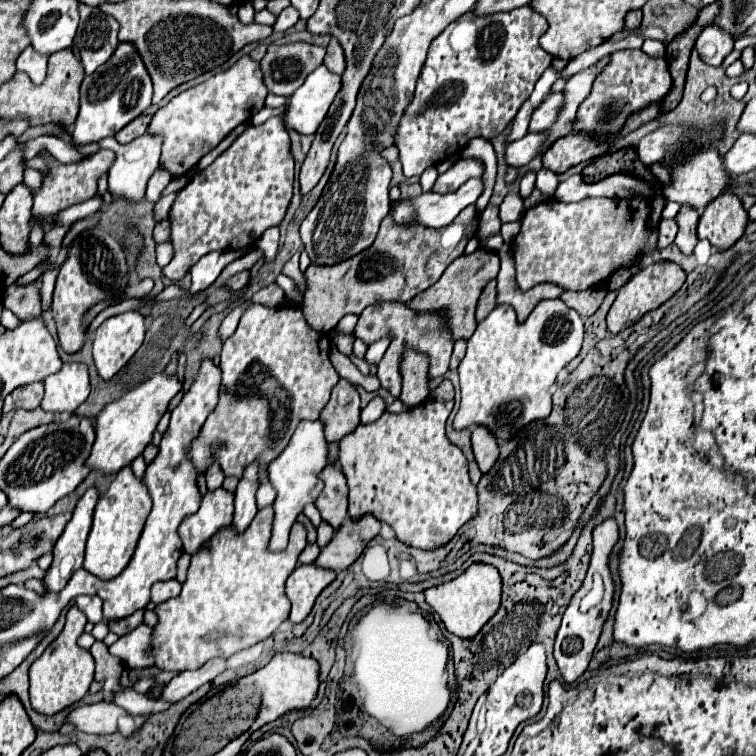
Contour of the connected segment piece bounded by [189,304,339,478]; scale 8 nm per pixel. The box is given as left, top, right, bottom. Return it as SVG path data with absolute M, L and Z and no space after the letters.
M251 304L251 308L247 308L241 316L237 330L223 342L219 364L223 370L223 390L219 404L203 424L199 438L189 450L197 470L205 472L213 462L219 462L225 476L241 478L245 466L253 460L259 460L259 468L265 470L267 464L287 446L289 438L299 426L299 420L319 418L319 412L327 404L333 386L339 382L339 374L329 360L329 352L331 342L327 334L313 330L299 306L283 304L277 308L267 308L263 304Z

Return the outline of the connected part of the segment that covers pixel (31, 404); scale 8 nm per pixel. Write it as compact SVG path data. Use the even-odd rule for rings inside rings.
M33 382L33 384L27 384L27 386L19 386L15 388L7 400L5 400L5 406L3 406L3 412L11 412L11 410L17 410L17 408L27 408L27 410L33 410L41 404L41 398L43 398L43 384L41 382Z

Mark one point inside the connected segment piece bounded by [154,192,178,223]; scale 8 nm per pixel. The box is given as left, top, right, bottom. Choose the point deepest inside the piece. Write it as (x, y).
(162, 208)

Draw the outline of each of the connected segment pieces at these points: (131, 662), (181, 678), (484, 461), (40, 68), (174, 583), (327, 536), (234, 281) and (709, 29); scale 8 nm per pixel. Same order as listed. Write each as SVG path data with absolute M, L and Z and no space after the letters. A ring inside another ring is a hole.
M139 624L135 632L129 632L127 636L121 636L115 644L109 646L109 652L117 656L127 668L145 668L151 666L151 658L145 656L145 648L149 646L151 628L147 624Z
M217 658L217 660L211 660L207 664L203 664L201 668L197 670L185 670L185 672L179 672L169 684L165 684L159 692L159 700L165 700L165 702L179 702L183 700L185 696L189 696L193 690L197 690L199 686L211 682L219 672L225 670L225 660Z
M475 426L471 432L471 442L473 442L475 460L481 468L481 472L489 472L489 468L495 464L495 460L499 456L499 444L497 444L495 436L491 436L491 432L487 432L487 428Z
M27 46L23 50L23 54L19 54L17 58L17 70L29 74L29 78L33 82L43 82L45 80L45 72L47 72L47 56L35 52L31 46Z
M175 578L175 580L167 580L167 582L157 582L153 588L151 588L151 602L153 604L161 604L173 596L177 596L181 592L181 582Z
M321 522L319 524L319 528L317 528L317 532L319 532L319 536L317 536L317 544L323 548L331 538L333 538L333 528L327 524L327 522Z
M243 270L243 272L235 274L235 276L227 282L227 288L233 290L233 292L237 292L237 290L241 290L241 288L249 282L249 278L251 278L251 272L249 272L249 270Z
M705 26L703 32L697 36L695 48L699 56L711 64L711 66L721 66L723 58L733 50L733 38L731 34L723 32L719 26Z

